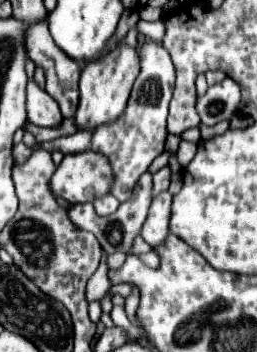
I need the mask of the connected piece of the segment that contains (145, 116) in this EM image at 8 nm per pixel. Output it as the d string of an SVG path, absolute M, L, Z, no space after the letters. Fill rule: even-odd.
M153 41L143 43L139 47L139 53L141 53L141 73L133 85L123 115L119 115L115 123L107 123L107 127L97 127L93 131L93 145L91 145L93 151L103 153L109 159L115 173L115 183L111 187L111 193L121 203L131 197L137 179L147 171L153 159L165 149L165 139L167 139L165 119L167 119L167 107L175 85L175 67L171 63L171 55L167 55L161 43L153 43Z

